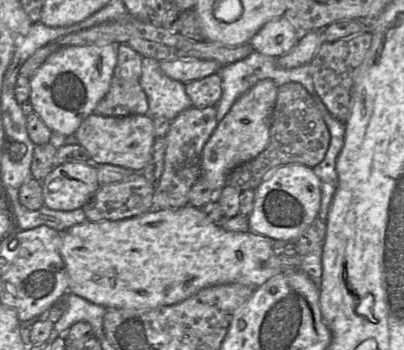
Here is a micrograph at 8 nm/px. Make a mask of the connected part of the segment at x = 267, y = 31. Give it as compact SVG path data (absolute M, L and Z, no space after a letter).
M283 16L264 24L251 38L249 44L254 52L279 58L288 53L298 41L298 32Z

